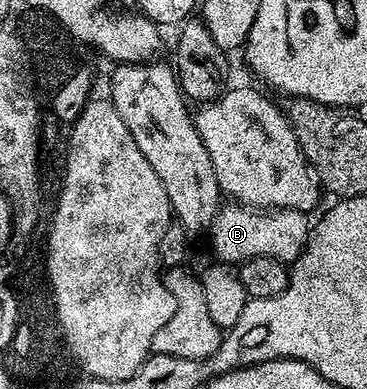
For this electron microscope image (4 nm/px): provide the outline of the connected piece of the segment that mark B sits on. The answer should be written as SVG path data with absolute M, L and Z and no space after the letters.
M224 204L212 222L212 250L224 264L239 264L251 258L274 258L285 264L295 262L304 251L311 230L309 215L303 210L284 209L261 212L239 204Z

